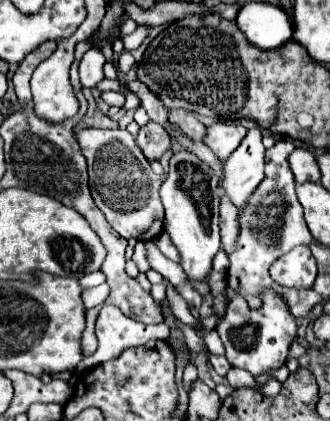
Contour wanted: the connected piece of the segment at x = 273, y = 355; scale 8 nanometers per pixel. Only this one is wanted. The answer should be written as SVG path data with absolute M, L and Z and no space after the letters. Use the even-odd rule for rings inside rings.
M226 288L226 292L232 298L232 302L228 304L224 318L218 322L216 332L224 344L228 362L236 368L248 370L252 376L260 376L284 366L292 338L296 336L294 316L288 312L284 298L276 296L272 290L266 290L262 294L262 310L250 310L246 300L238 292L234 292L232 288Z

